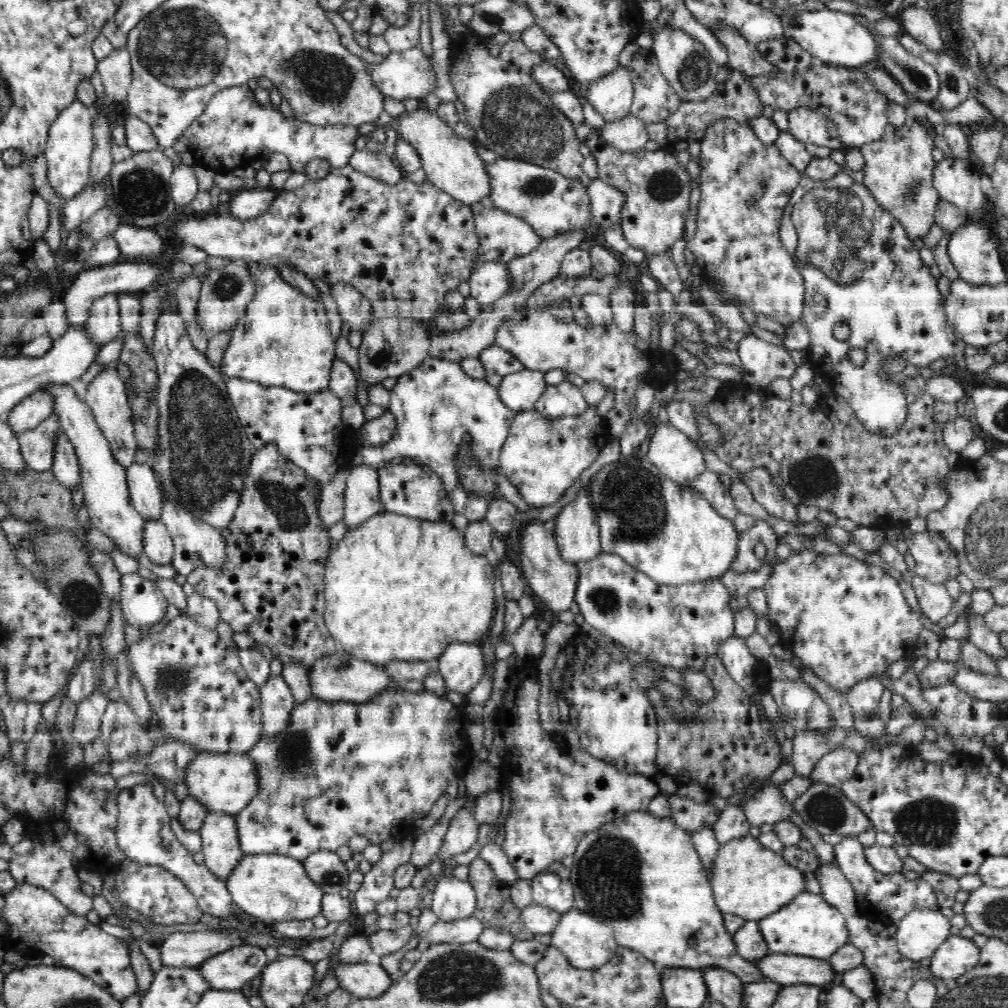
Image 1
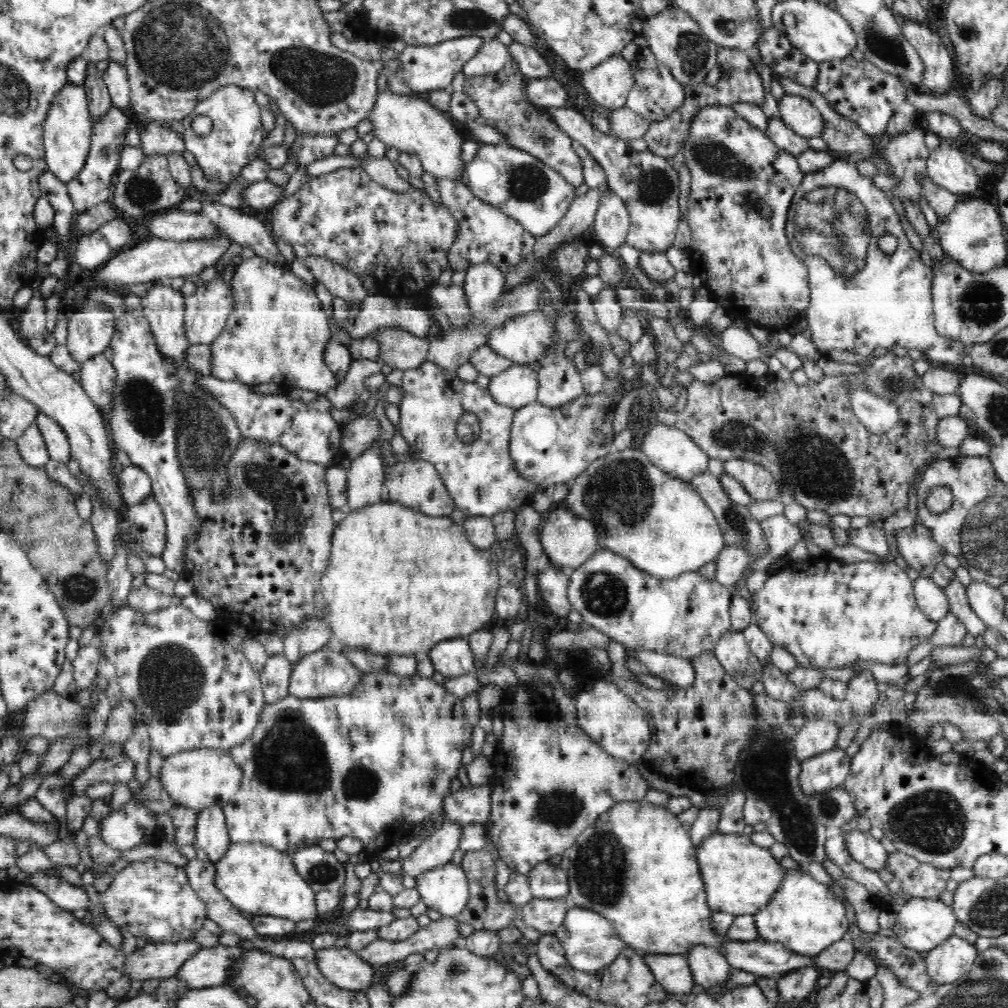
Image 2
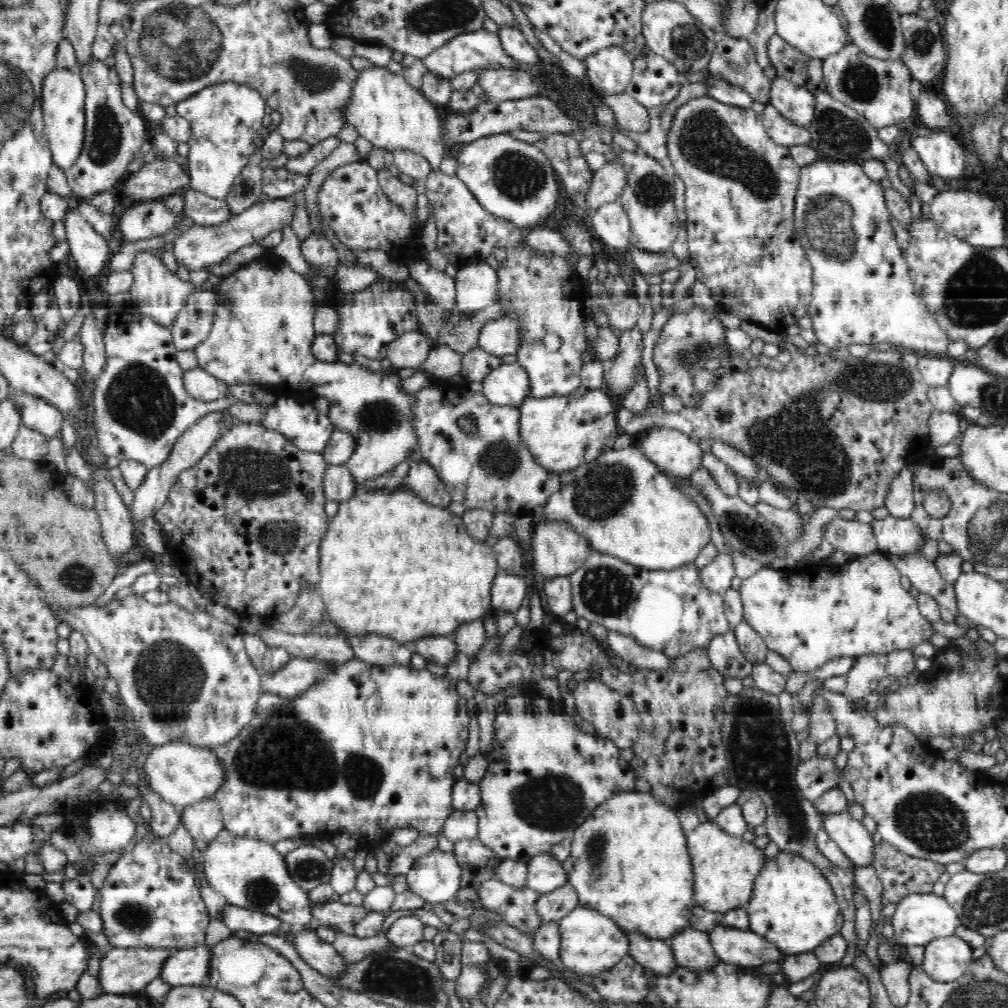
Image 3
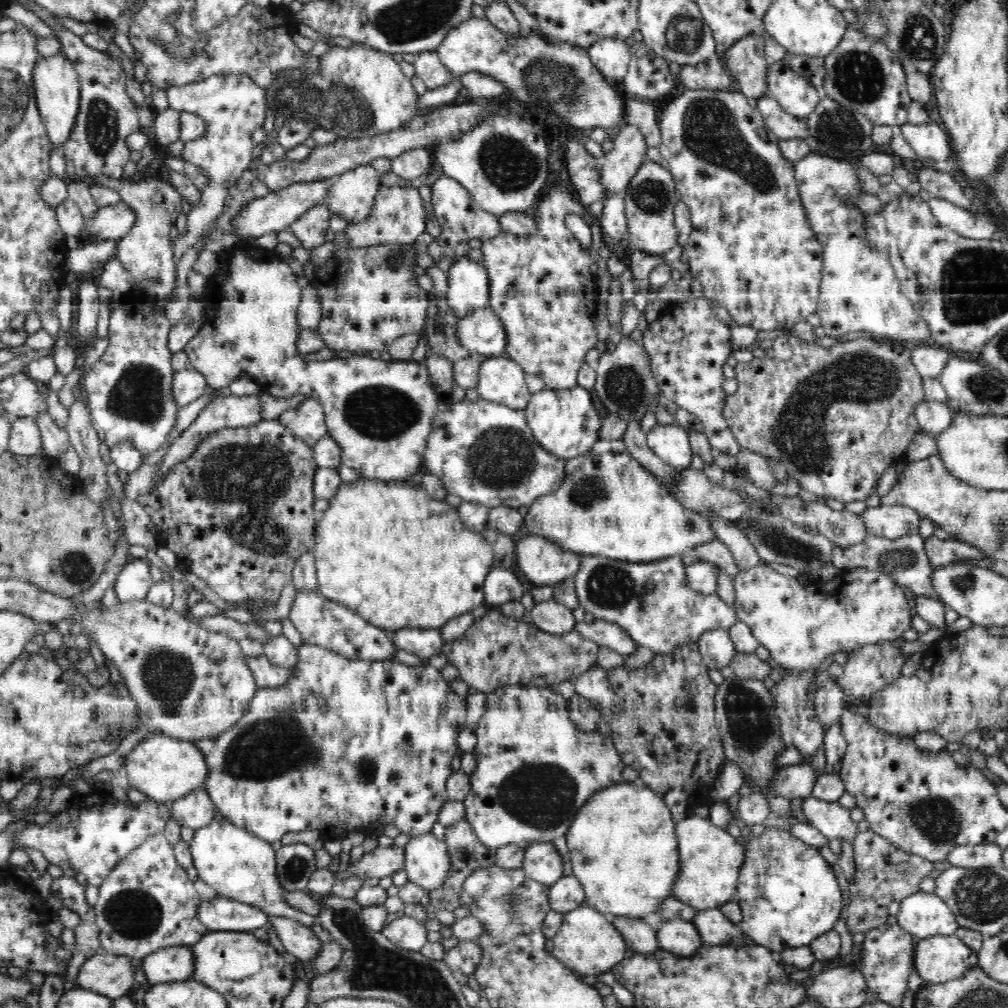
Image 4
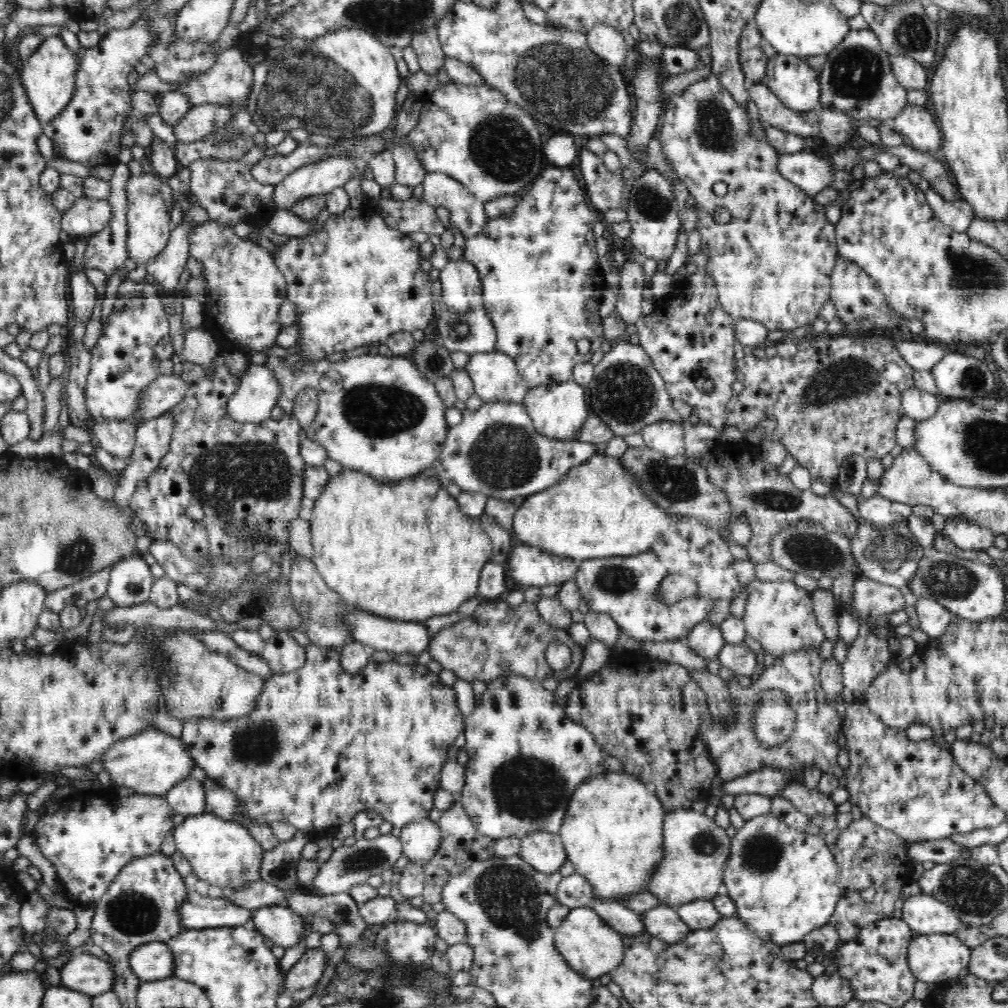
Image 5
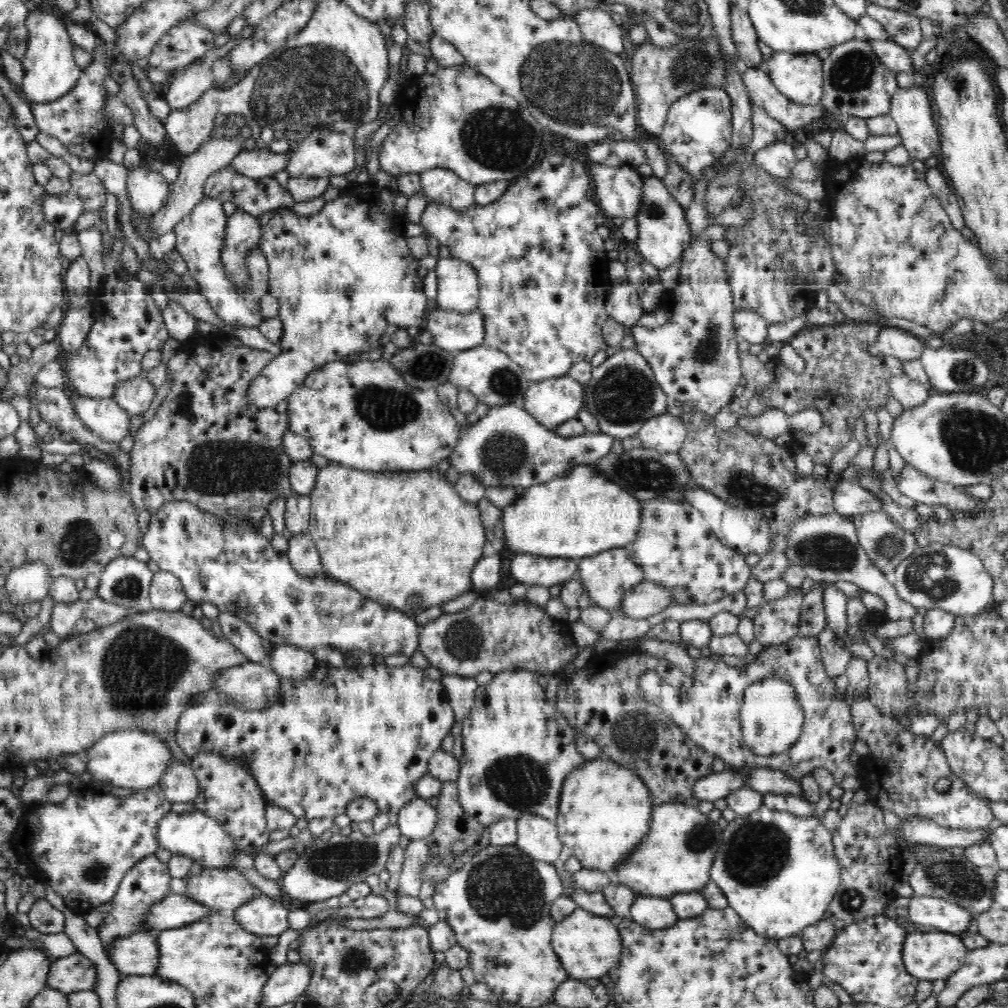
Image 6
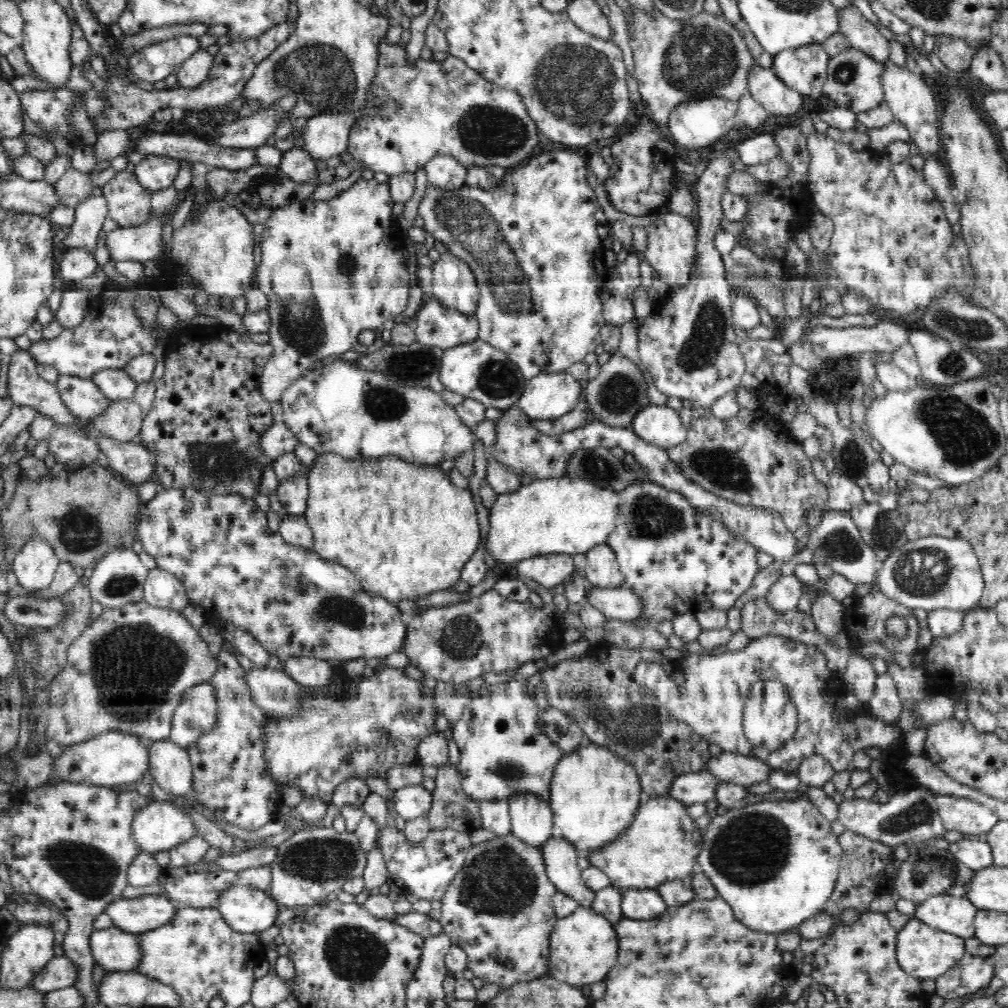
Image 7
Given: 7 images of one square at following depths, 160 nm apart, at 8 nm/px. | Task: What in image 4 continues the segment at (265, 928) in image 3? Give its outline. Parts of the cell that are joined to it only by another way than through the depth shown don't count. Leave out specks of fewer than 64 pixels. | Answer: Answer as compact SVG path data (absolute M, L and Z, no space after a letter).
M216 896L198 905L198 921L208 931L254 932L268 928L271 916L252 905Z

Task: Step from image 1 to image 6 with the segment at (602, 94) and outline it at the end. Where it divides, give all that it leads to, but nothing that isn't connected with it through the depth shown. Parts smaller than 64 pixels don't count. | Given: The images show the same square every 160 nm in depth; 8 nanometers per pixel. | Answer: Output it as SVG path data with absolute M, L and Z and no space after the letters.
M591 8L577 12L573 19L578 23L581 33L588 42L611 53L622 55L624 50L622 30L610 13L599 8Z

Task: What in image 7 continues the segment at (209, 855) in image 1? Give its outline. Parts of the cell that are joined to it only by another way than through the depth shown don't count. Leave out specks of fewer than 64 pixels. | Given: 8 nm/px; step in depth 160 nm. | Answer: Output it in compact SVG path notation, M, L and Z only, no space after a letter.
M169 738L149 743L148 766L148 774L166 793L184 797L192 790L194 772L188 751Z

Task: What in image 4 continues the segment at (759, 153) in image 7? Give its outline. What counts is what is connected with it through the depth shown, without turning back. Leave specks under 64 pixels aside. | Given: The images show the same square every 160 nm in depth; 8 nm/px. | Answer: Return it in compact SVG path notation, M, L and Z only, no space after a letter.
M812 152L794 162L794 176L806 209L806 219L822 245L822 278L816 314L820 316L826 337L842 338L851 332L861 332L874 340L876 337L888 337L891 343L901 344L907 341L923 343L924 339L931 337L928 325L922 321L914 304L902 296L900 283L885 251L873 250L869 242L865 242L866 214L853 201L853 197L864 193L860 190L854 163Z

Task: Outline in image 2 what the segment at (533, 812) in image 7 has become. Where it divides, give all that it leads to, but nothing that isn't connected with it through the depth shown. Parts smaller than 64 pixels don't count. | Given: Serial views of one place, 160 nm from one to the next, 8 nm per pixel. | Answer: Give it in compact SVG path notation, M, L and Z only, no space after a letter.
M548 861L536 865L528 874L529 887L539 899L566 898L569 893L567 872Z

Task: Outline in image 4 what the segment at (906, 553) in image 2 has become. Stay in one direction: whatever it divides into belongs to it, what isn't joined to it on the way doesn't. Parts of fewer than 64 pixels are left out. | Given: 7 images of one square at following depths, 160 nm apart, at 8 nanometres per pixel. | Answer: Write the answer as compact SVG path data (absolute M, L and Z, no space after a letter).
M880 504L866 508L861 518L870 534L893 539L905 534L918 533L921 516L907 506Z

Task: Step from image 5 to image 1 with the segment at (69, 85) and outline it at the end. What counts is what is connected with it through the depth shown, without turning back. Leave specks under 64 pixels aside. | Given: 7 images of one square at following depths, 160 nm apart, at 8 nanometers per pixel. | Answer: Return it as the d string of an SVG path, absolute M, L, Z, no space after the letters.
M74 100L50 125L49 135L43 150L46 157L48 180L58 196L66 200L82 192L90 181L91 154L94 150L93 120L96 106L84 106Z

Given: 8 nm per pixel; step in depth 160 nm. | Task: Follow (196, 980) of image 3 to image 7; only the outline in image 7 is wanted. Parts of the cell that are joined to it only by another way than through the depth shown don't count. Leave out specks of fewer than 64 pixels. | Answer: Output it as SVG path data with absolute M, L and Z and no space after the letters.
M117 927L94 930L89 940L97 969L102 973L136 970L142 951L137 934Z

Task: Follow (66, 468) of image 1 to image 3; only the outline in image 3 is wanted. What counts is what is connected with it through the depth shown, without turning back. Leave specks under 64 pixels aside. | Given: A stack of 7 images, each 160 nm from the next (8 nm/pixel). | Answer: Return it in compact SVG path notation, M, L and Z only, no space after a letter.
M12 388L7 399L20 410L22 425L40 432L48 440L62 435L63 414L52 403L44 398L34 397L34 395Z

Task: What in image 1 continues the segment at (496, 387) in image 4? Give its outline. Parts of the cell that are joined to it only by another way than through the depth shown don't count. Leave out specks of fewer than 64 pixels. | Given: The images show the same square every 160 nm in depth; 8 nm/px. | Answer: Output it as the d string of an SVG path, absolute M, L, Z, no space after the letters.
M523 369L502 377L497 386L501 401L516 412L532 411L536 401L546 390L545 374L538 370Z

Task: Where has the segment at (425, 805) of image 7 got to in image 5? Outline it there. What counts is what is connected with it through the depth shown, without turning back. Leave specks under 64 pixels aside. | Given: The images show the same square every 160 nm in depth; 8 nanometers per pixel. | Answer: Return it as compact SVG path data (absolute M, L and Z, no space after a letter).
M416 818L404 826L399 840L403 845L403 854L412 865L426 865L436 854L441 844L441 829L429 818Z

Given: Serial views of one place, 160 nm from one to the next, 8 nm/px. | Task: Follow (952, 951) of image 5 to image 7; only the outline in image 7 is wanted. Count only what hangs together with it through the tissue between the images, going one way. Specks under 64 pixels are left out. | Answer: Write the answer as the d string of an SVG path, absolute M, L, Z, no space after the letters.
M911 917L897 932L897 961L910 976L920 980L937 979L948 972L965 955L963 938L946 931L936 930Z

